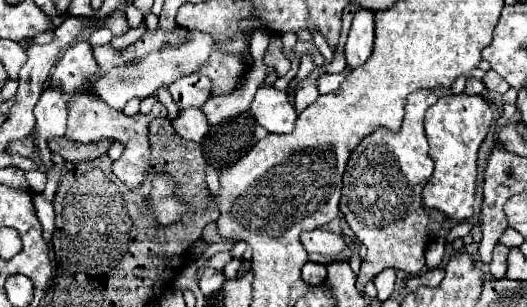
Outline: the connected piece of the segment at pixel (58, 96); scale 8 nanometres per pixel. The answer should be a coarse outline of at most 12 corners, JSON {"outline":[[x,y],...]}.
{"outline":[[48,87],[34,107],[32,139],[48,173],[48,143],[66,131],[66,97]]}

